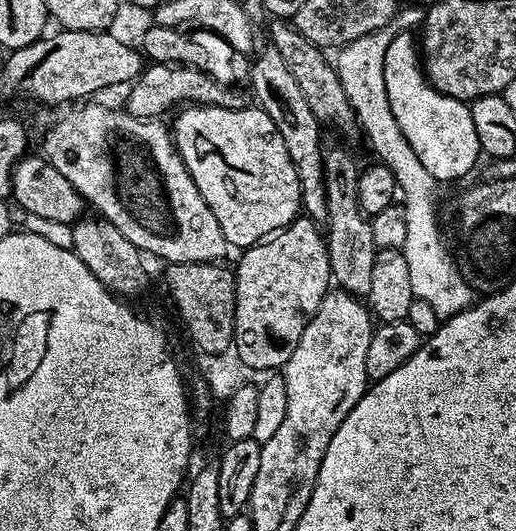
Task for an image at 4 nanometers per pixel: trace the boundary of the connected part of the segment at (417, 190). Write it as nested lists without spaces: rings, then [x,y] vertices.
[[[392,27],[362,35],[362,39],[354,39],[354,43],[344,46],[335,54],[334,64],[337,75],[342,79],[346,99],[350,99],[359,128],[362,133],[364,129],[364,137],[368,140],[369,147],[380,156],[377,158],[383,165],[394,171],[399,192],[403,197],[405,193],[402,204],[406,215],[406,243],[402,246],[402,252],[406,259],[406,268],[410,270],[413,298],[427,301],[440,319],[447,319],[474,304],[474,290],[465,283],[464,276],[450,252],[450,245],[444,242],[444,233],[440,230],[439,219],[436,218],[438,183],[430,175],[430,171],[422,167],[422,159],[414,155],[414,147],[410,147],[406,135],[402,135],[402,127],[398,127],[398,119],[394,119],[394,111],[390,111],[384,60],[386,47],[390,47],[396,35],[397,30]]]

